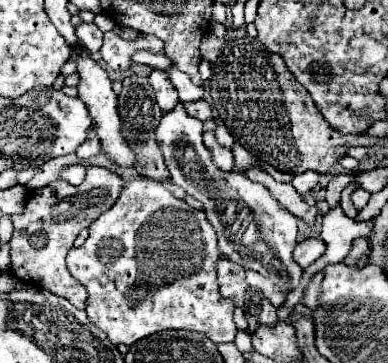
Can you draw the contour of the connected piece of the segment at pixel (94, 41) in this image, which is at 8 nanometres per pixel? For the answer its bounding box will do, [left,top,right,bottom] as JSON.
[76,22,102,54]

